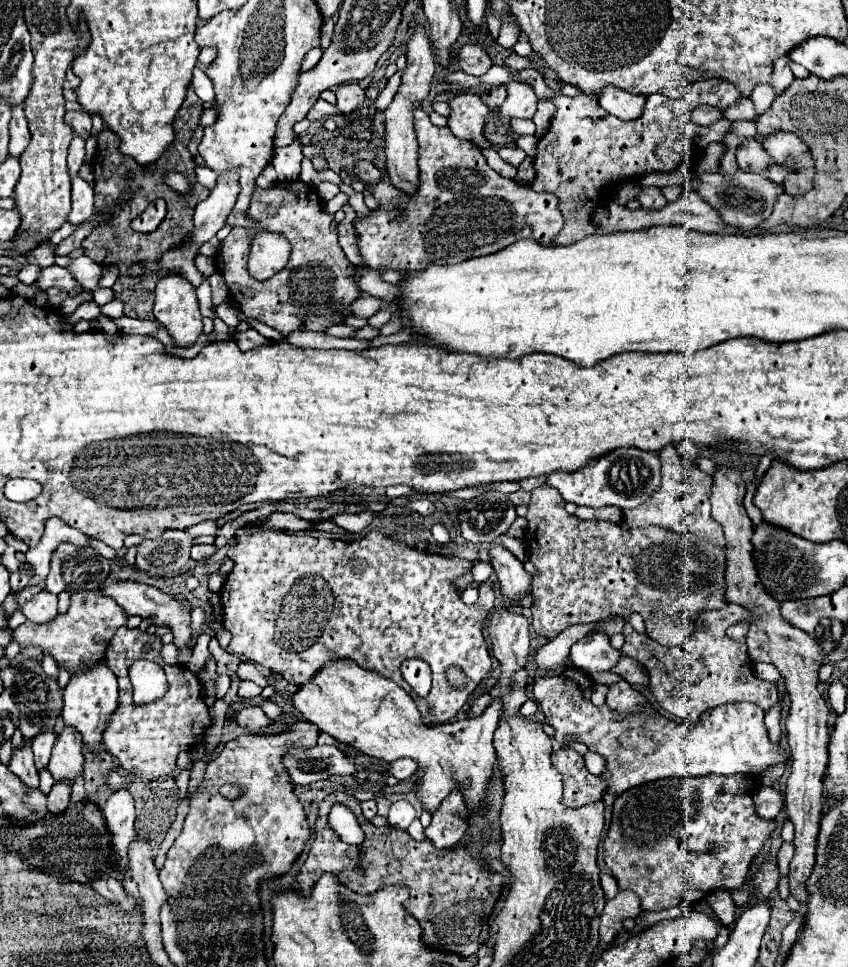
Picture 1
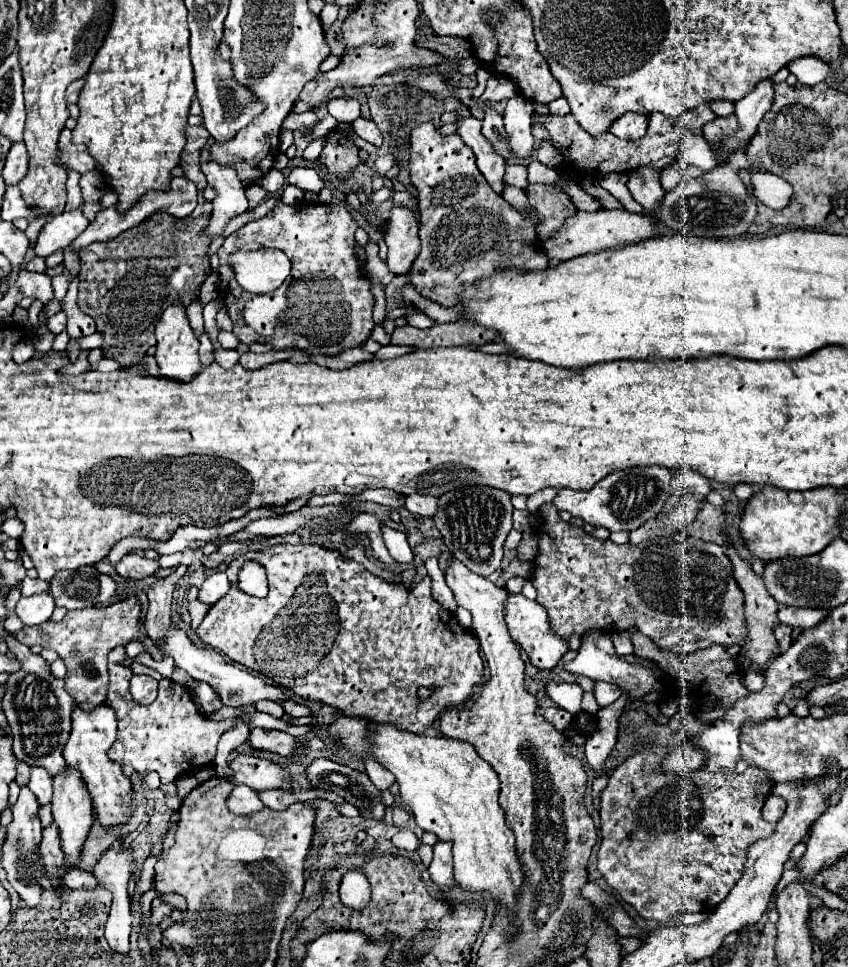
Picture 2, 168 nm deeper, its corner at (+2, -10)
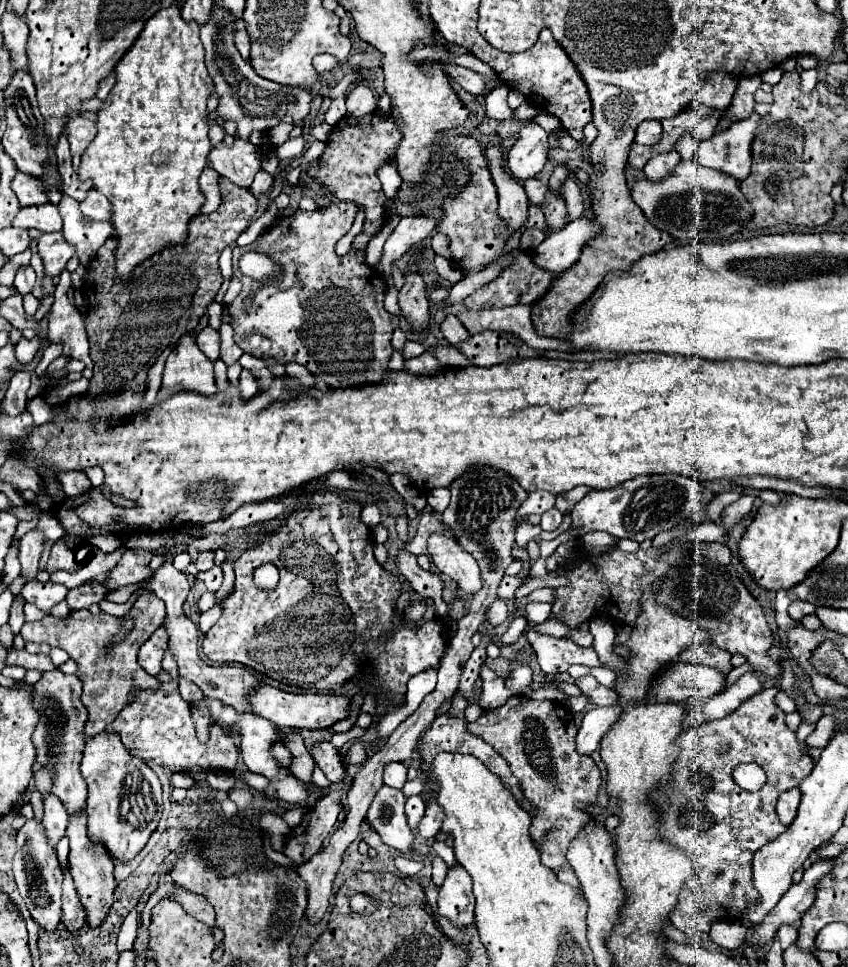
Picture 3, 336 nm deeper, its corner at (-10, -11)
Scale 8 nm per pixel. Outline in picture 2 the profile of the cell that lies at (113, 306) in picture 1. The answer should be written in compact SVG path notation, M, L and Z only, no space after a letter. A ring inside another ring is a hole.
M61 310L61 312L57 312L55 316L51 316L51 318L47 320L47 328L49 328L53 334L59 334L59 332L65 330L65 322L67 322L67 316L65 316L65 310Z

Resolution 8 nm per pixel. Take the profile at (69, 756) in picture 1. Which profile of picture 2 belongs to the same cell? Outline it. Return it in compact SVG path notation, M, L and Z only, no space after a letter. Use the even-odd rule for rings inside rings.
M71 766L53 776L53 820L61 830L63 852L75 860L93 824L93 804L85 782Z

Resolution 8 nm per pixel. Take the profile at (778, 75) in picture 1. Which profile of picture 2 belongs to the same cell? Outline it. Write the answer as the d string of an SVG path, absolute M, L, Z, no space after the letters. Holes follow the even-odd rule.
M765 80L765 82L757 84L757 88L753 90L753 94L749 94L749 98L735 102L735 116L739 120L739 130L737 130L737 134L727 138L727 142L723 146L725 154L729 154L731 150L749 142L749 138L757 132L757 126L763 120L763 116L771 110L773 98L775 98L773 82Z

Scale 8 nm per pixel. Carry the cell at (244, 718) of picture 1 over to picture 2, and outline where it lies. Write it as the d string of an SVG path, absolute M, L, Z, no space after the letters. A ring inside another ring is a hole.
M253 728L249 734L249 744L259 750L271 750L281 756L289 756L299 750L299 742L281 732L281 730L263 730L263 728Z

